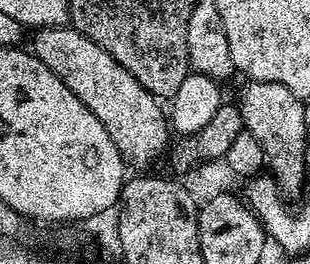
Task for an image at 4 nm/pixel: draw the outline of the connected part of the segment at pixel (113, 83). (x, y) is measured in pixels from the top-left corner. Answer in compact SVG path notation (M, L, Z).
M69 24L46 26L34 34L37 35L33 38L31 53L43 60L43 64L47 64L47 68L51 68L51 72L55 72L55 76L59 76L59 80L63 80L63 84L67 84L67 88L71 88L71 92L75 92L75 96L79 96L79 100L83 100L83 104L91 108L91 112L95 112L99 124L107 128L107 136L111 136L115 148L119 148L121 157L130 167L149 166L160 154L162 157L168 151L171 145L171 122L166 111L165 114L161 111L162 103L150 90L143 88L143 84L139 84L139 80L135 80L135 76L131 76L127 68L120 66L107 51L99 48L95 40L83 36Z

